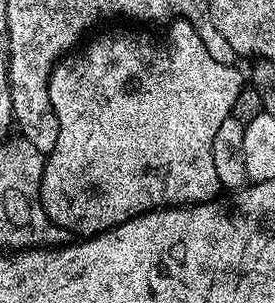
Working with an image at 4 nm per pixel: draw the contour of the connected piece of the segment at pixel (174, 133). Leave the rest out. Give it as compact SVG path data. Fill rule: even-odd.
M173 18L165 24L163 35L141 35L138 31L114 31L111 35L102 35L94 39L86 48L75 50L58 60L54 72L46 82L48 97L52 109L60 125L60 137L56 137L56 145L46 155L44 173L40 181L40 197L44 205L44 213L56 225L78 237L99 235L101 231L111 231L116 225L128 221L137 215L156 211L159 207L185 207L195 203L208 203L219 198L223 190L220 177L216 177L216 164L212 161L212 141L216 141L216 132L224 120L234 113L236 99L244 88L242 75L229 62L221 63L208 53L204 41L200 41L200 33L186 19Z

